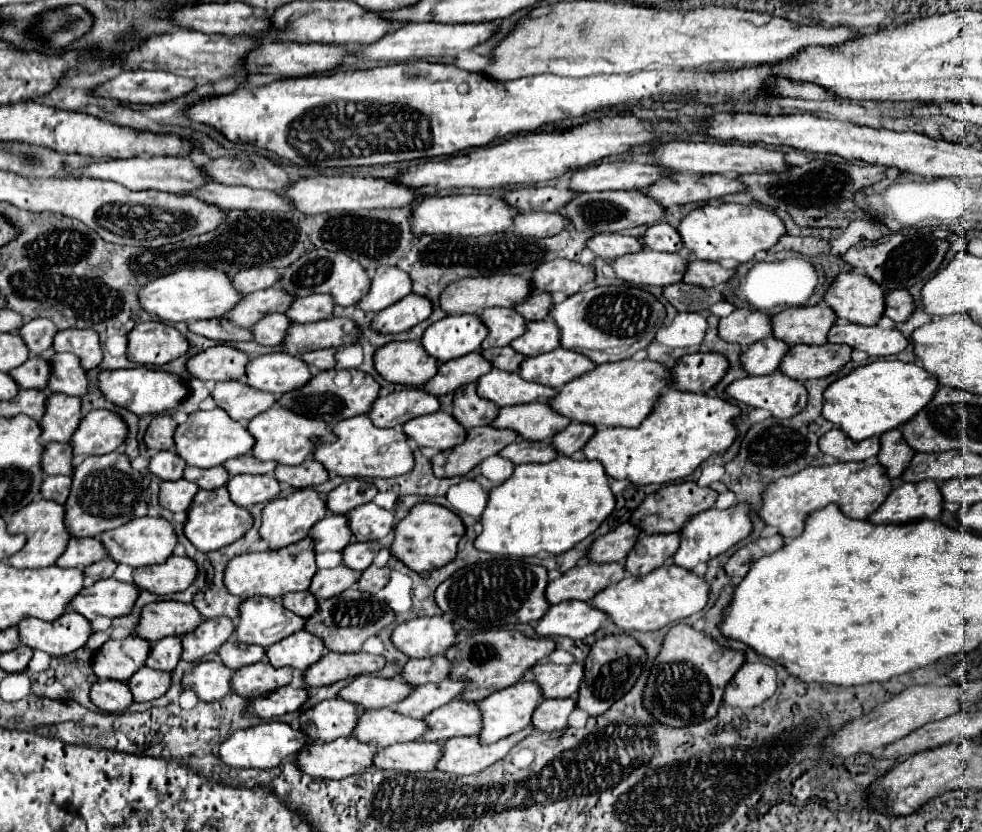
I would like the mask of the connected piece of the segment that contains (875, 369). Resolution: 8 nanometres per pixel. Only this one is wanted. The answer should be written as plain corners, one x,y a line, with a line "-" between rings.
880,359
836,379
824,393
822,415
834,425
840,425
850,439
864,441
914,419
934,399
936,391
938,381
924,367
898,359

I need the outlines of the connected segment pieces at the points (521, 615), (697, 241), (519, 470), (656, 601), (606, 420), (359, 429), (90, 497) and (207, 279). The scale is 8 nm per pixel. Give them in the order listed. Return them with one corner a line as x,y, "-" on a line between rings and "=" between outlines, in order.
498,557
456,571
436,589
434,597
440,609
454,621
456,627
484,631
504,627
506,623
514,625
542,619
550,609
550,603
546,601
544,595
546,585
548,585
546,567
522,563
520,559
512,557
=
708,203
684,217
678,225
678,233
682,235
684,247
688,247
698,259
710,259
726,269
736,271
741,263
752,261
758,251
772,249
786,233
786,225
774,211
762,209
756,203
=
558,455
548,463
526,463
516,465
510,479
490,491
490,501
482,513
482,533
476,539
476,547
486,553
496,555
516,555
516,557
532,557
538,553
560,555
570,551
576,543
592,535
602,521
614,511
616,499
608,485
608,475
598,461
576,461
566,455
=
666,563
648,575
630,575
606,587
592,599
592,605
602,609
624,631
656,631
700,611
708,603
708,593
710,585
704,577
676,563
=
624,359
616,363
602,363
596,365
594,371
566,383
550,405
560,415
580,423
590,423
596,427
638,427
654,411
662,389
666,389
670,381
670,369
658,361
=
368,415
344,419
334,427
338,441
330,445
318,445
314,457
330,471
342,477
376,479
376,477
398,477
414,469
414,455
408,437
402,429
380,429
=
114,451
100,457
86,457
86,461
82,461
72,475
72,491
64,505
66,527
72,537
96,537
98,533
126,525
136,517
148,515
144,495
144,475
132,469
126,453
=
210,267
208,269
184,269
184,271
170,273
168,277
158,277
150,281
150,285
142,287
142,293
140,293
142,309
158,315
164,323
224,317
240,303
240,299
242,295
234,289
232,275
218,271
218,269
210,269

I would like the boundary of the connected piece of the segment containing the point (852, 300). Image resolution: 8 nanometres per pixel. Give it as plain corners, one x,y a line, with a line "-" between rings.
856,271
842,273
834,279
824,301
834,313
850,323
878,325
886,309
886,289

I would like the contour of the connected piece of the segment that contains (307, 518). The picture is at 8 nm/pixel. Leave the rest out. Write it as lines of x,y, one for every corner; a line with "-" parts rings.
298,489
294,491
290,497
278,497
272,499
264,511
262,511
262,527
260,527
260,535
262,539
270,541
270,549
280,549
292,543
302,541
308,531
322,519
326,517
328,507
326,507
326,499
316,491
316,489

